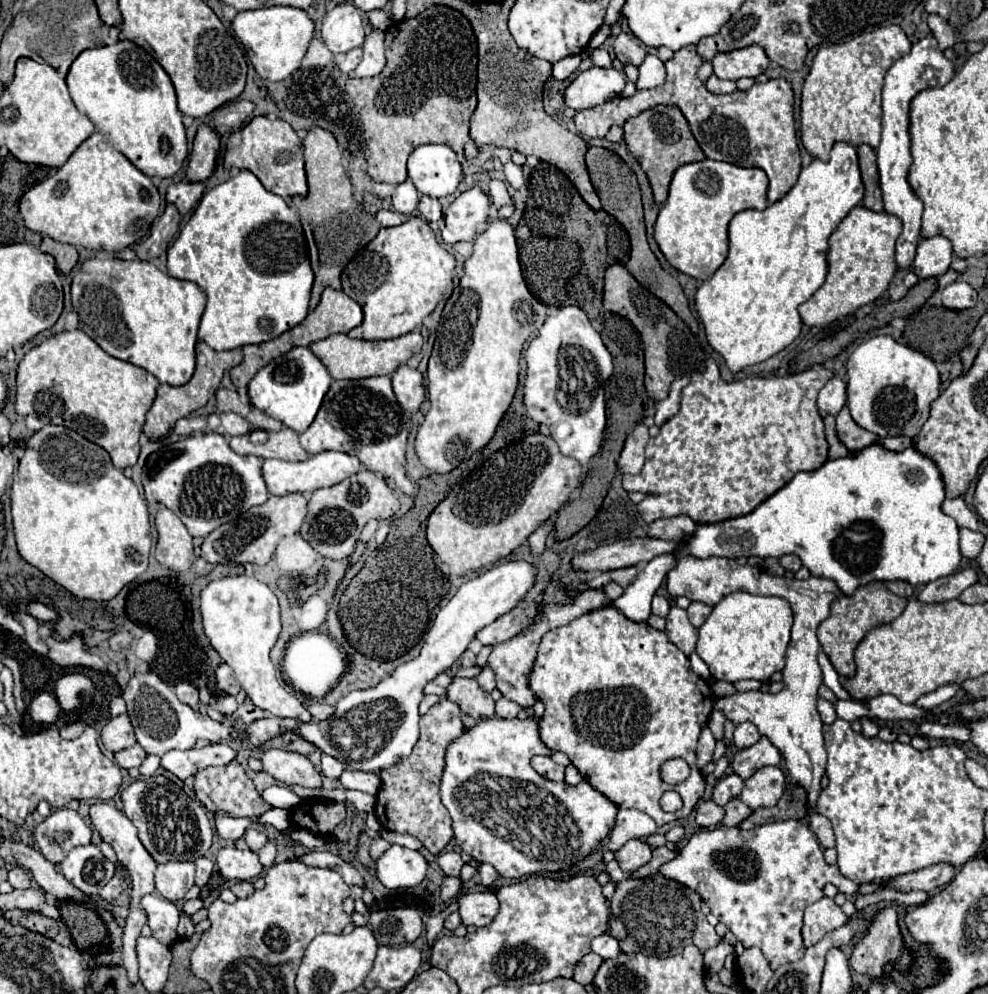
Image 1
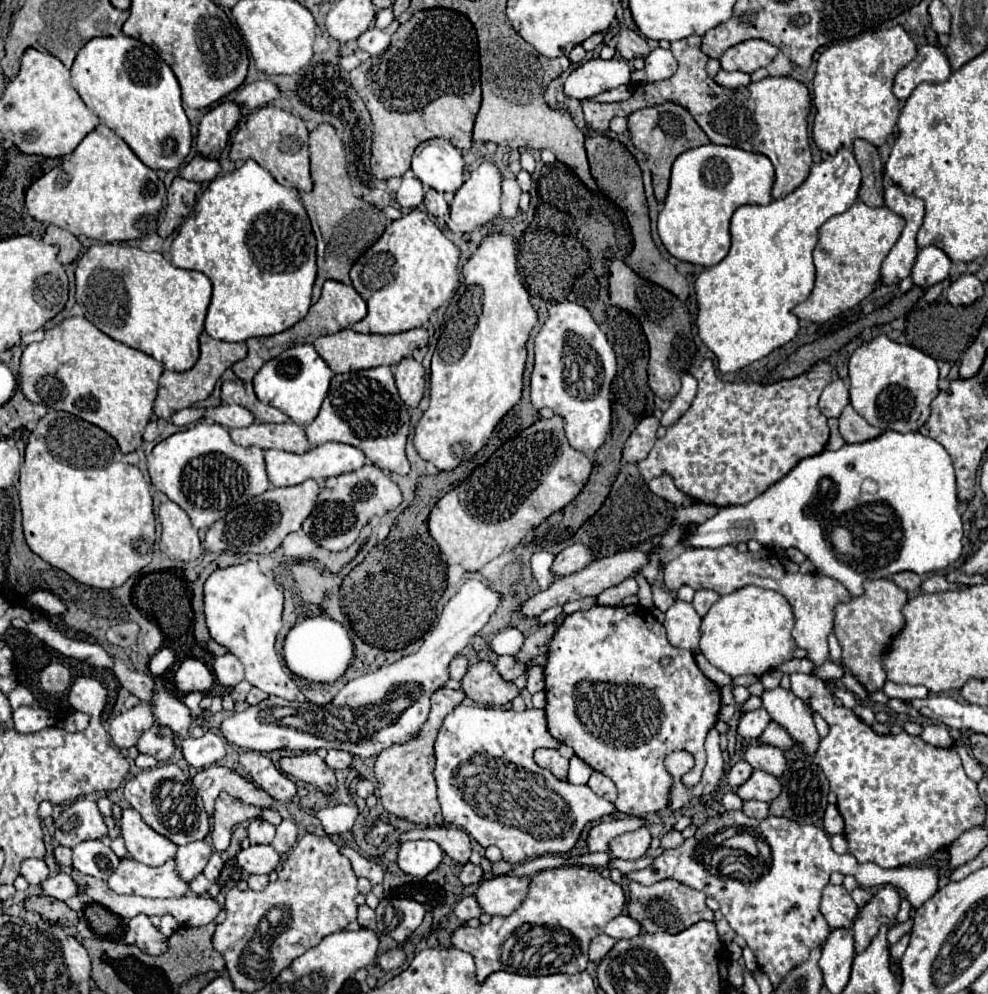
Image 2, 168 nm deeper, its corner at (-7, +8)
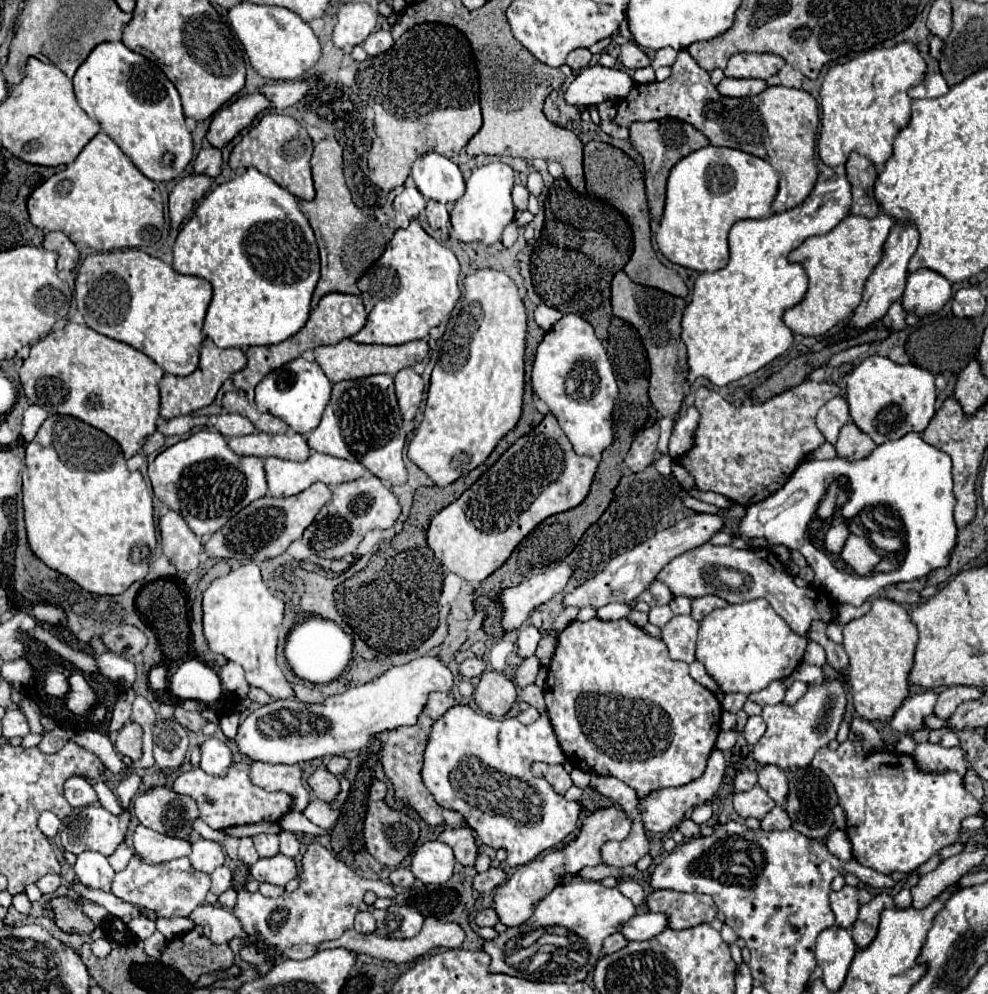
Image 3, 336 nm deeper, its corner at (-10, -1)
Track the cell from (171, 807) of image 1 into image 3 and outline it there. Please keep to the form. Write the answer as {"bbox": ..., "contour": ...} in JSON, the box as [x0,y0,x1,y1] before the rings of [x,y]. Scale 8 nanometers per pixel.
{"bbox":[133,785,199,839],"contour":[[[153,785],[133,801],[141,825],[179,839],[189,839],[193,821],[199,817],[197,801],[189,795],[177,795],[171,787]]]}

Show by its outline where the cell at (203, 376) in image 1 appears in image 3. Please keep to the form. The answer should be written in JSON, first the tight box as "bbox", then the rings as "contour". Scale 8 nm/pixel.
{"bbox":[159,339,247,419],"contour":[[[211,339],[203,341],[203,349],[201,349],[201,363],[197,367],[197,371],[193,371],[187,377],[173,377],[173,375],[165,375],[159,383],[160,390],[160,416],[163,419],[173,419],[179,415],[189,415],[197,409],[203,409],[207,405],[211,405],[215,401],[217,391],[221,389],[221,385],[237,371],[241,371],[247,365],[245,353],[241,349],[219,349]]]}

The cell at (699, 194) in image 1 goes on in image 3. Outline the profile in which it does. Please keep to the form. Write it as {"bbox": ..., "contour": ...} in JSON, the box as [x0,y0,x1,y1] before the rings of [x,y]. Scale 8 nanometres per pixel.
{"bbox":[655,147,779,271],"contour":[[[703,147],[683,157],[669,175],[667,203],[655,235],[659,251],[671,261],[695,271],[719,271],[729,261],[727,233],[739,219],[769,217],[779,175],[769,161],[727,147]]]}

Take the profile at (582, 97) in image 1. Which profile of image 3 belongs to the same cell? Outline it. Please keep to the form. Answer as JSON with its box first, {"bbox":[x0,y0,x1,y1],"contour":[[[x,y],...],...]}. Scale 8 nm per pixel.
{"bbox":[565,65,633,107],"contour":[[[593,65],[583,69],[565,91],[565,101],[575,107],[599,105],[601,101],[619,101],[629,95],[633,79],[617,67]]]}

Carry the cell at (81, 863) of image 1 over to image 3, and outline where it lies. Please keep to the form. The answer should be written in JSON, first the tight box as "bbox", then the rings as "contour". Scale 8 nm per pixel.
{"bbox":[73,851,113,891],"contour":[[[85,851],[77,857],[77,863],[73,865],[75,875],[79,881],[91,889],[103,889],[111,891],[111,881],[113,881],[113,867],[109,865],[107,857],[97,853],[97,851]]]}

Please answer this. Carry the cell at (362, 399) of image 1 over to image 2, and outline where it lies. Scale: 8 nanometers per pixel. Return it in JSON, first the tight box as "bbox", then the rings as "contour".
{"bbox":[306,366,410,474],"contour":[[[378,366],[350,374],[336,374],[330,382],[330,390],[326,400],[322,402],[320,414],[312,424],[306,426],[306,436],[312,446],[320,446],[326,442],[356,446],[374,466],[396,474],[408,474],[410,464],[404,452],[408,430],[408,408],[398,396],[392,368]]]}

